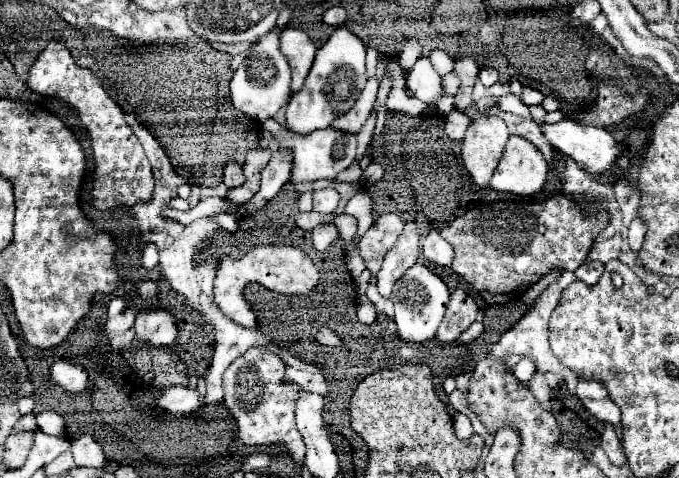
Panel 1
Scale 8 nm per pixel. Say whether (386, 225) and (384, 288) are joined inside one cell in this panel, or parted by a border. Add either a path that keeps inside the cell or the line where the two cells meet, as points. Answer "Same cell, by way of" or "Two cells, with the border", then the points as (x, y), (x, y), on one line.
Two cells, with the border (377, 275), (387, 252), (395, 245), (395, 242), (397, 242), (402, 234), (403, 222)

